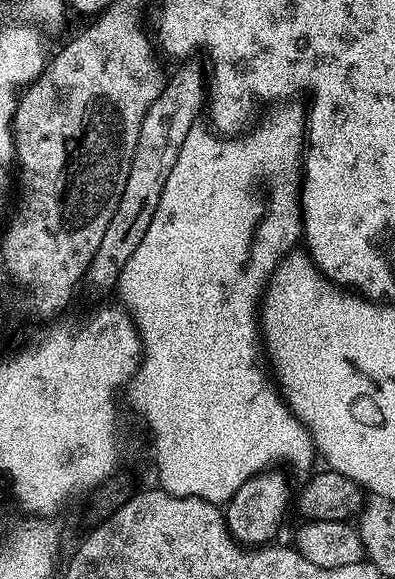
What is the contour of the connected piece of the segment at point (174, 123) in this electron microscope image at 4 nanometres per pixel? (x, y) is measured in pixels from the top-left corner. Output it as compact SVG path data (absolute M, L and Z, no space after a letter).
M181 67L167 77L164 89L146 111L142 121L142 130L138 133L138 146L134 148L134 162L130 162L130 174L126 174L126 190L122 190L122 198L118 202L118 210L114 210L114 218L110 218L110 226L106 226L106 235L102 238L102 246L94 254L88 267L87 283L96 288L115 289L120 282L120 275L130 262L130 254L138 250L138 242L142 242L142 234L146 234L146 226L150 226L150 218L154 218L154 210L158 210L158 198L162 198L163 187L174 169L178 154L190 130L197 127L196 115L201 115L206 104L206 76L196 76L192 68L188 68L188 76L184 76Z

